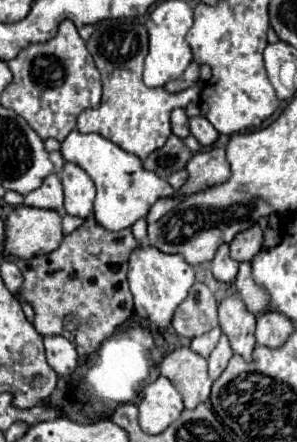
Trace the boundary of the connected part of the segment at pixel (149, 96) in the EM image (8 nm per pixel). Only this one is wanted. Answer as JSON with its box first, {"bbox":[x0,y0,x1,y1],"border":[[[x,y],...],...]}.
{"bbox":[78,19,202,159],"border":[[[110,19],[110,21],[96,23],[92,37],[88,39],[88,51],[94,57],[98,71],[102,73],[104,91],[102,91],[102,101],[100,101],[98,109],[86,109],[78,115],[78,131],[80,133],[98,133],[140,159],[148,157],[148,153],[152,153],[154,149],[160,149],[166,143],[166,139],[170,135],[170,113],[176,107],[186,107],[190,101],[200,99],[202,83],[198,83],[190,89],[184,89],[180,93],[168,93],[166,89],[148,89],[142,83],[142,65],[144,65],[144,57],[148,55],[148,31],[140,23],[134,23],[128,19]]]}

